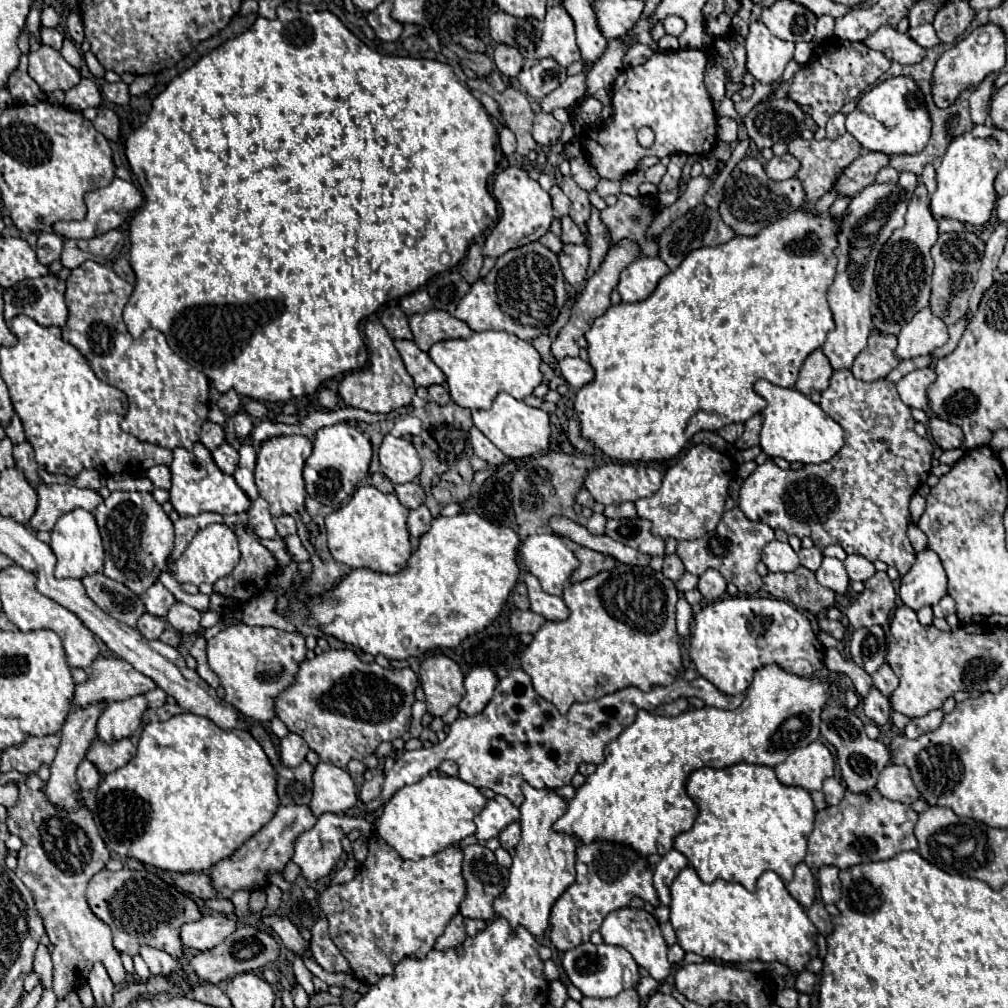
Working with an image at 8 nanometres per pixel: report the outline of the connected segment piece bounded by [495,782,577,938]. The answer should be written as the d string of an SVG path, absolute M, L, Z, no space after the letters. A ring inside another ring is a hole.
M527 782L521 784L525 800L521 804L521 842L515 848L513 864L509 868L509 886L495 902L497 916L503 916L511 926L525 926L535 938L541 938L549 926L549 912L555 900L575 882L575 848L577 838L573 834L557 832L553 824L565 814L567 800L557 790L533 788Z

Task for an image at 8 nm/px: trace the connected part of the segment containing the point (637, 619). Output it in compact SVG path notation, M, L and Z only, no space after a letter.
M617 564L611 572L599 572L597 576L591 576L583 582L573 582L569 584L565 590L563 590L563 600L569 608L569 618L563 620L563 622L545 622L537 634L533 636L533 642L525 648L523 656L521 656L521 668L531 676L533 680L533 686L537 690L537 694L541 694L545 700L549 700L551 704L557 706L557 710L561 714L565 714L569 710L569 706L573 702L591 702L591 700L597 700L605 694L611 694L611 692L617 692L621 688L627 688L627 686L637 686L641 688L643 692L649 692L655 684L661 684L661 686L667 686L671 682L675 682L677 674L681 672L681 648L679 648L679 634L675 630L675 604L677 604L677 588L675 584L663 576L663 572L655 572L651 566L627 566L627 564Z

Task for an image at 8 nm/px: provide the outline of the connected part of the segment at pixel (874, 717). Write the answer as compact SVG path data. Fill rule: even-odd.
M871 688L869 696L863 700L863 704L865 704L865 708L863 708L865 716L867 716L875 726L881 728L883 724L889 722L889 718L891 718L891 704L889 704L889 698L887 698L887 696L879 694L879 690Z

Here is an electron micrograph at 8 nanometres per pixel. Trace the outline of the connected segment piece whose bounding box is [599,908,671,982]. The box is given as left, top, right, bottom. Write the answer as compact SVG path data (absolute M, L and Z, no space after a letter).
M623 908L623 910L615 910L611 912L603 924L601 924L601 936L603 942L607 944L615 944L615 946L623 946L625 950L631 952L631 956L635 958L635 962L645 968L651 978L655 978L657 982L663 982L669 974L671 974L671 964L667 960L667 942L659 930L659 922L655 920L653 914L645 912L645 910L633 910L633 908Z

